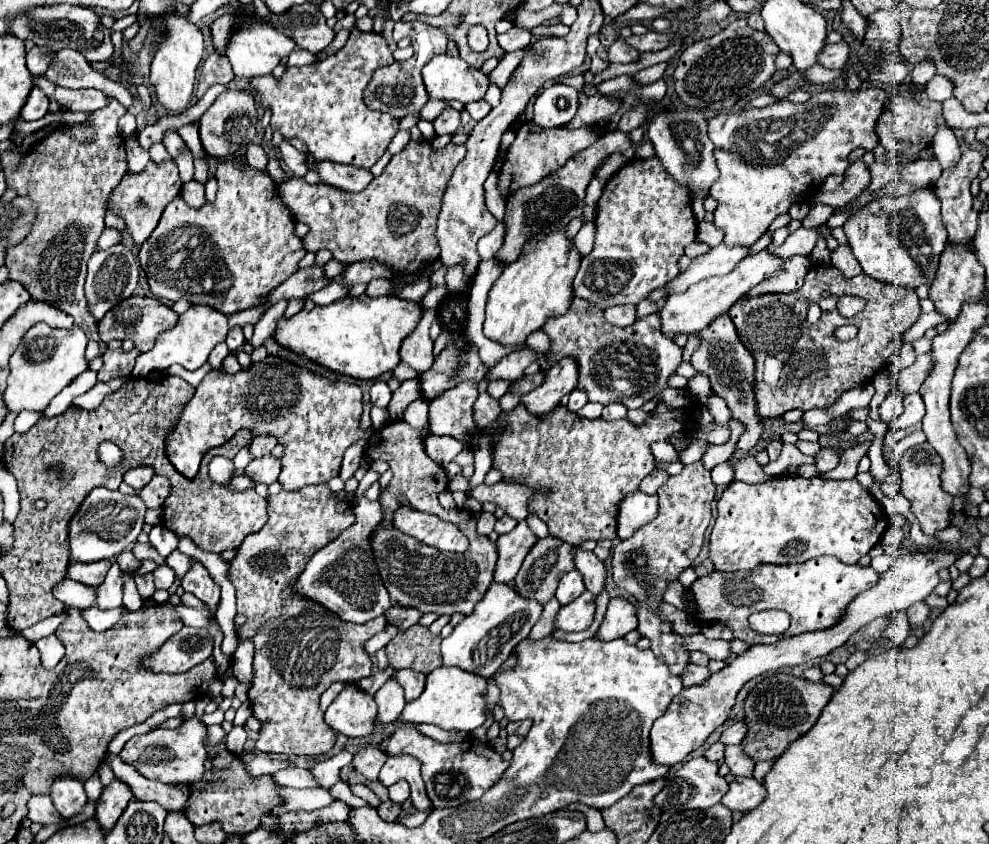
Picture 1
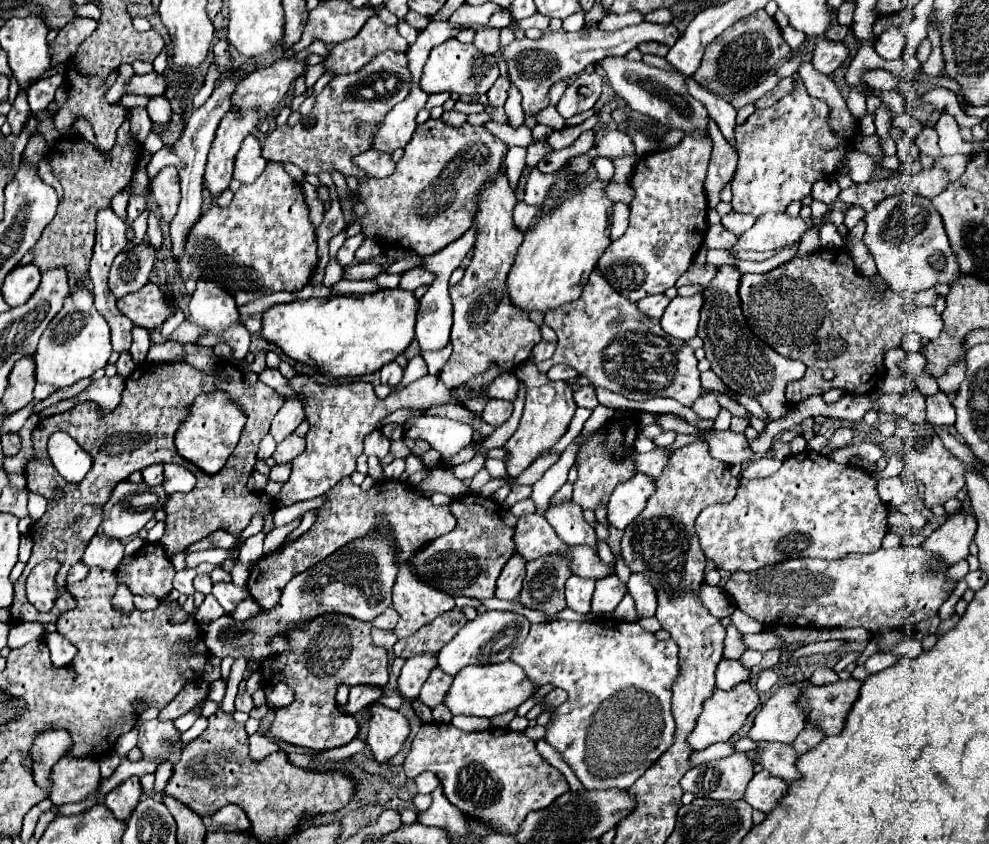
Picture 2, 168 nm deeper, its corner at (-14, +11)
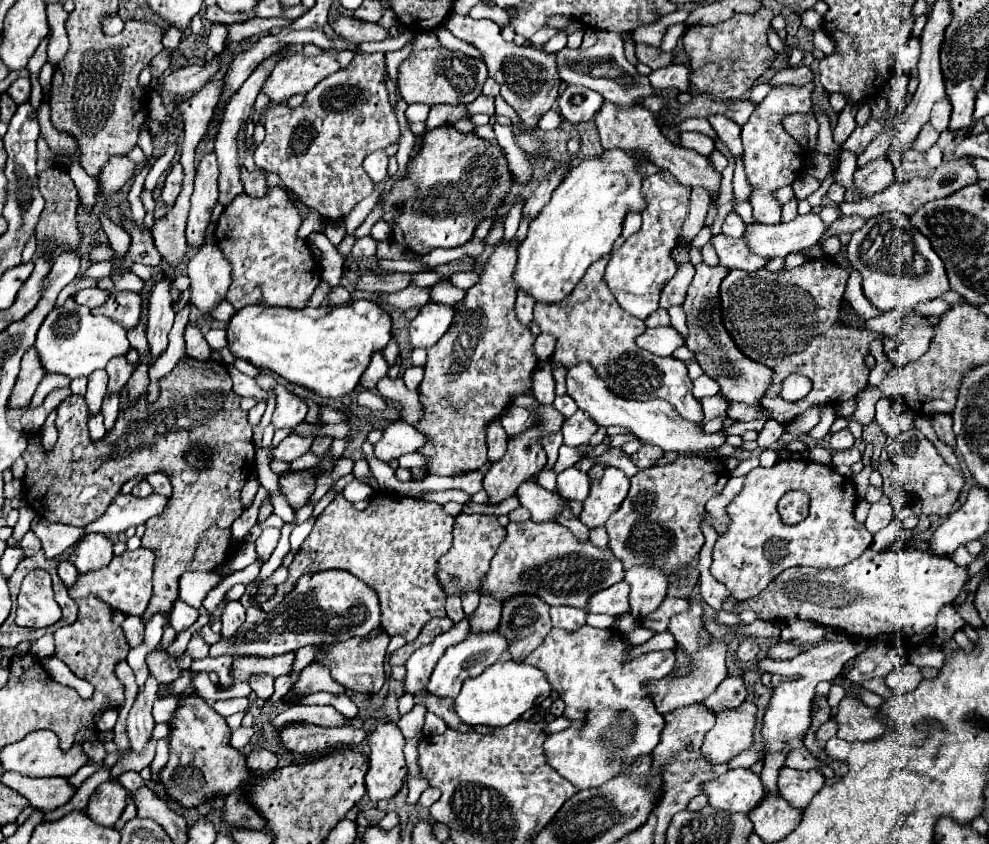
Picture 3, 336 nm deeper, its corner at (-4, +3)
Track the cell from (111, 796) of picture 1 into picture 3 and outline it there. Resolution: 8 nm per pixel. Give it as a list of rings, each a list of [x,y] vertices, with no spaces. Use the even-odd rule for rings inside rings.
[[[106,781],[90,797],[86,813],[90,819],[104,827],[114,827],[126,807],[128,791],[120,783]]]

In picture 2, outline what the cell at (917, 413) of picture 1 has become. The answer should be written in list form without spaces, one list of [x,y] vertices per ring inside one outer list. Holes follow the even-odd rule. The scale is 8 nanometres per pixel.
[[[938,391],[936,395],[926,397],[926,405],[928,405],[928,415],[926,415],[928,423],[932,423],[932,425],[946,425],[946,427],[954,425],[956,413],[954,413],[954,407],[948,401],[946,393]]]

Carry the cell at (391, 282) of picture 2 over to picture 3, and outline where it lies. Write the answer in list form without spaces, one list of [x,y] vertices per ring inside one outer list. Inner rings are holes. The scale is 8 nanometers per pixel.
[[[434,271],[420,272],[412,275],[412,281],[410,285],[420,287],[430,287],[434,281],[445,280],[450,282],[450,276],[442,276]]]

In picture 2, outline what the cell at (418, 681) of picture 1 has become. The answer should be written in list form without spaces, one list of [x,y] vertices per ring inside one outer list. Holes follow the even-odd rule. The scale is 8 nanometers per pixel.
[[[438,667],[430,673],[428,681],[424,683],[422,691],[420,691],[420,701],[424,705],[428,705],[430,709],[440,705],[444,701],[444,693],[448,693],[448,685],[452,685],[452,677],[448,677],[446,673],[442,673]]]

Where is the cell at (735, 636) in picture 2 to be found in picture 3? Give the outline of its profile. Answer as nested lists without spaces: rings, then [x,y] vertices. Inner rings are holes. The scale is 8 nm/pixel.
[[[744,639],[744,641],[740,643],[740,647],[736,649],[736,659],[738,659],[740,663],[754,661],[756,655],[758,655],[758,645],[756,645],[754,639]]]

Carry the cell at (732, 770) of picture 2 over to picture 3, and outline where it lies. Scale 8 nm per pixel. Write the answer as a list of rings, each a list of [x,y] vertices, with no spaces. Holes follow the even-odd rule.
[[[730,769],[718,779],[702,785],[702,793],[714,809],[726,809],[732,813],[748,813],[762,799],[760,777],[750,769]]]

